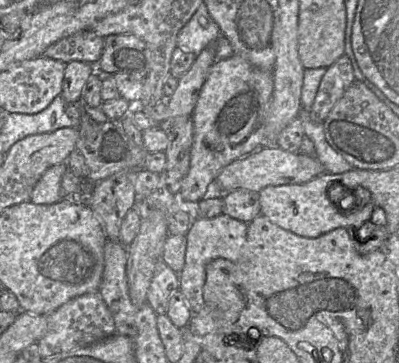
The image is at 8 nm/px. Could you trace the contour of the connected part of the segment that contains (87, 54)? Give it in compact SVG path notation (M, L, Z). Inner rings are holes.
M83 30L53 43L44 51L43 56L65 63L82 61L97 65L103 48L103 37L92 30Z

